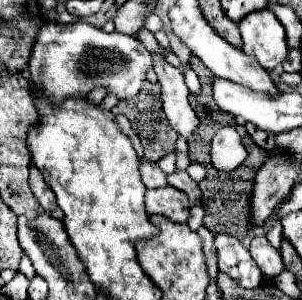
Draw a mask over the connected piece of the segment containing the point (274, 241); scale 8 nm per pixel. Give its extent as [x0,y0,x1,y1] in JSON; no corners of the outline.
[266,220,282,249]

